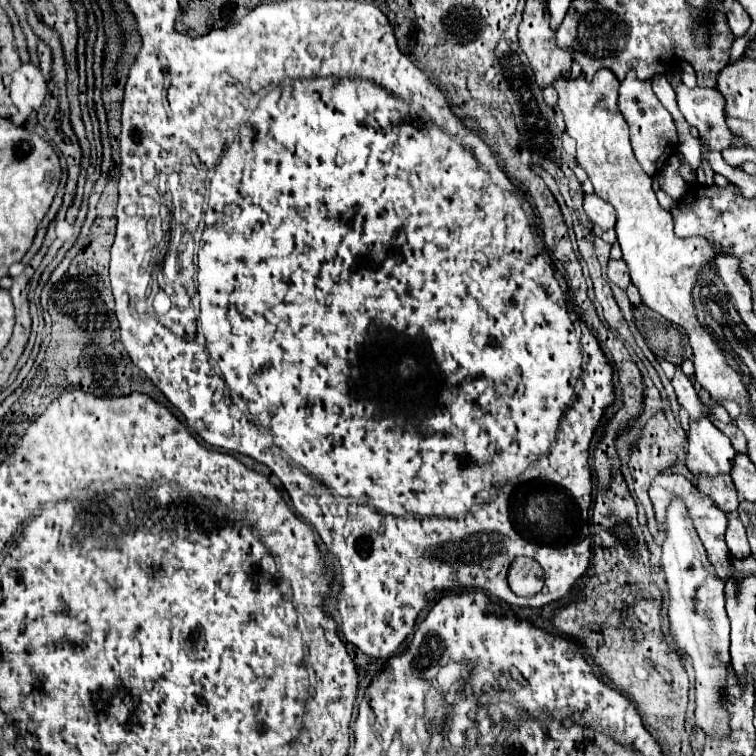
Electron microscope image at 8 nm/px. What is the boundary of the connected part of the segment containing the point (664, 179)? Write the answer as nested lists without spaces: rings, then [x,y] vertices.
[[[673,155],[669,161],[667,161],[667,165],[665,165],[665,169],[659,173],[659,185],[661,185],[661,189],[673,199],[673,201],[679,201],[681,197],[683,197],[683,193],[685,193],[685,189],[687,189],[687,183],[679,177],[679,173],[677,173],[677,169],[679,169],[679,159],[677,159],[677,155]]]

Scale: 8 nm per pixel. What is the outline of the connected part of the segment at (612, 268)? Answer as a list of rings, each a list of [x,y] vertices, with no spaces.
[[[609,261],[609,265],[607,265],[607,279],[609,279],[611,283],[615,283],[617,287],[627,289],[627,285],[631,283],[627,265],[625,265],[623,261]]]

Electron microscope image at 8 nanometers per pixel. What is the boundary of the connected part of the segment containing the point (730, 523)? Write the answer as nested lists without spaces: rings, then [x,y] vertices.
[[[729,515],[727,517],[727,531],[725,531],[725,541],[729,551],[735,557],[747,557],[749,551],[749,543],[747,543],[747,535],[745,535],[745,527],[741,523],[741,519],[737,515]]]

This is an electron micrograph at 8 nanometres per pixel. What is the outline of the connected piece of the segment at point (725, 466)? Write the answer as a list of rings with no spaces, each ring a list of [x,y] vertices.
[[[707,415],[689,419],[689,431],[685,439],[685,463],[689,471],[697,473],[729,473],[735,457],[735,449]]]

